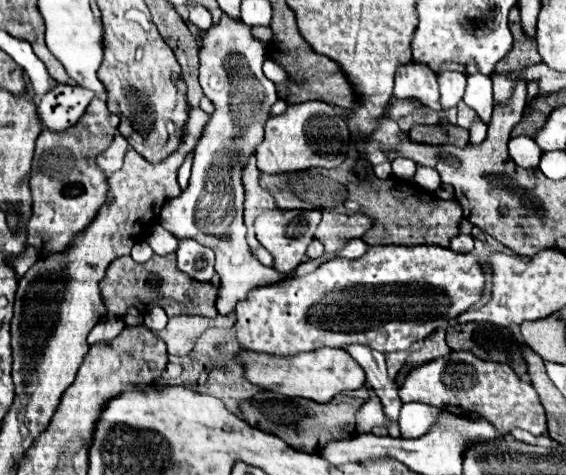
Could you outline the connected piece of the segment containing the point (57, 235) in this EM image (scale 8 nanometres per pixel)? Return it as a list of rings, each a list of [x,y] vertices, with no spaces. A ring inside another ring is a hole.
[[[94,97],[84,119],[80,119],[80,123],[72,127],[72,131],[42,131],[36,139],[30,173],[32,217],[26,229],[28,245],[36,247],[38,255],[46,257],[50,253],[64,251],[70,239],[92,221],[100,205],[106,201],[106,175],[94,163],[94,157],[110,145],[116,129],[118,117],[108,111],[104,101]],[[68,153],[74,159],[68,159]]]

